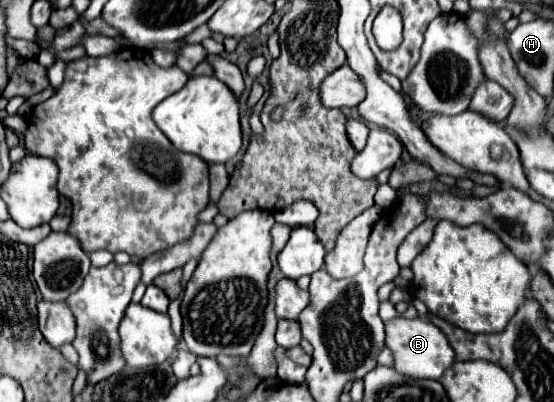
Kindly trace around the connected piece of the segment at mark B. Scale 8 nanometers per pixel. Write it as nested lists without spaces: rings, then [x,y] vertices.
[[[395,317],[385,323],[385,329],[387,329],[387,347],[393,351],[393,357],[395,357],[393,367],[399,373],[405,373],[407,377],[441,379],[443,373],[455,363],[455,351],[449,345],[449,339],[445,337],[445,333],[433,323],[427,323],[425,319]]]

